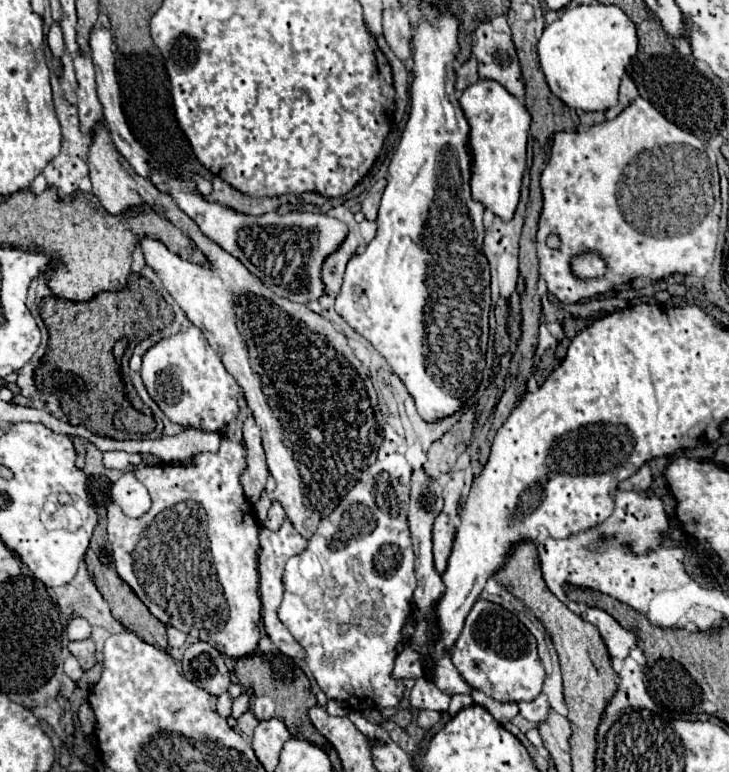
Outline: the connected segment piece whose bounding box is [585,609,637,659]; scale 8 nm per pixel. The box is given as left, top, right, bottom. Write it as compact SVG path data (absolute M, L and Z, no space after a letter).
M587 609L585 621L593 623L601 631L601 637L603 637L611 657L625 659L629 655L629 651L637 645L635 633L623 629L609 613L605 613L601 609Z

